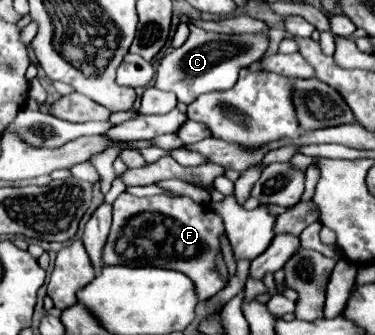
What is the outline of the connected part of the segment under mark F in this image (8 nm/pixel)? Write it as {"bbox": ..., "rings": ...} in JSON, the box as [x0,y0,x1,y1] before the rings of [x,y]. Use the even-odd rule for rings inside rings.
{"bbox":[102,193,226,301],"rings":[[[120,193],[114,201],[114,223],[110,229],[110,235],[106,239],[104,251],[102,251],[102,263],[104,265],[126,265],[126,267],[162,267],[162,269],[174,269],[184,275],[188,275],[196,287],[198,299],[204,301],[212,295],[216,295],[226,281],[220,279],[214,267],[214,257],[220,251],[218,235],[224,231],[222,219],[206,205],[200,205],[192,201],[190,197],[182,195],[156,195],[156,197],[132,197],[128,193]]]}

